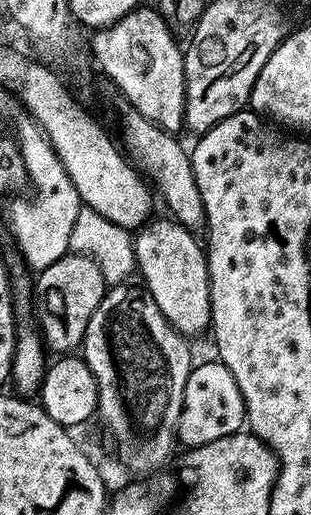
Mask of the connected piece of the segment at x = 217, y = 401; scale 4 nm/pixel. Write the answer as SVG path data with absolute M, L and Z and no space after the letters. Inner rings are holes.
M211 359L205 365L197 364L188 377L184 392L184 410L180 416L179 442L186 447L196 448L214 439L222 439L245 428L244 400L234 375L219 360Z

